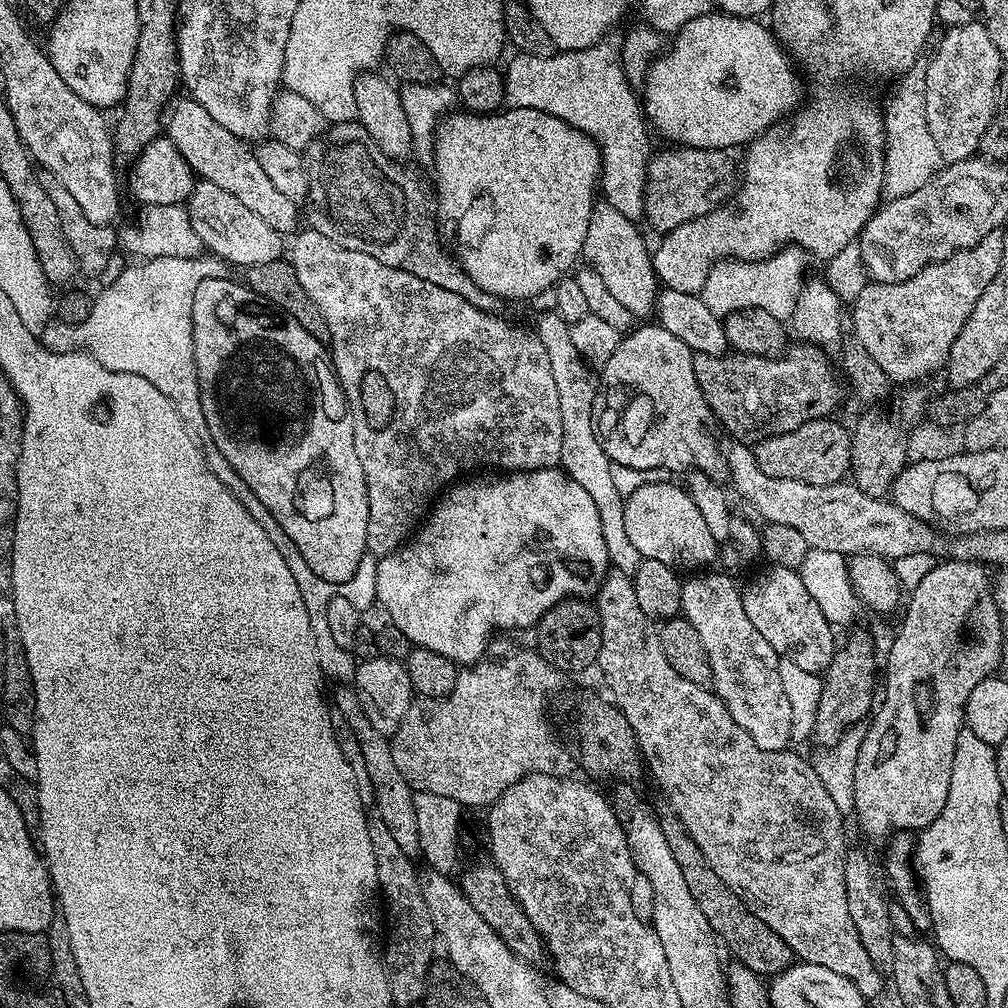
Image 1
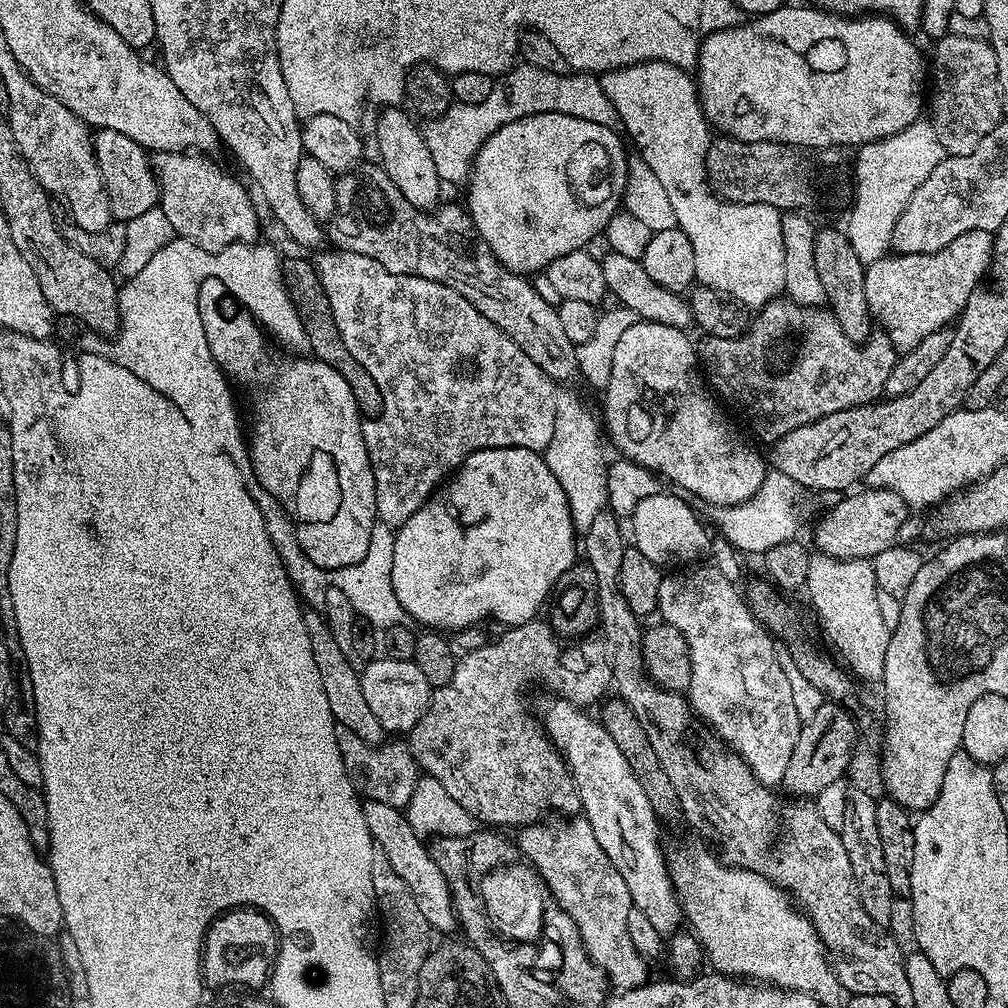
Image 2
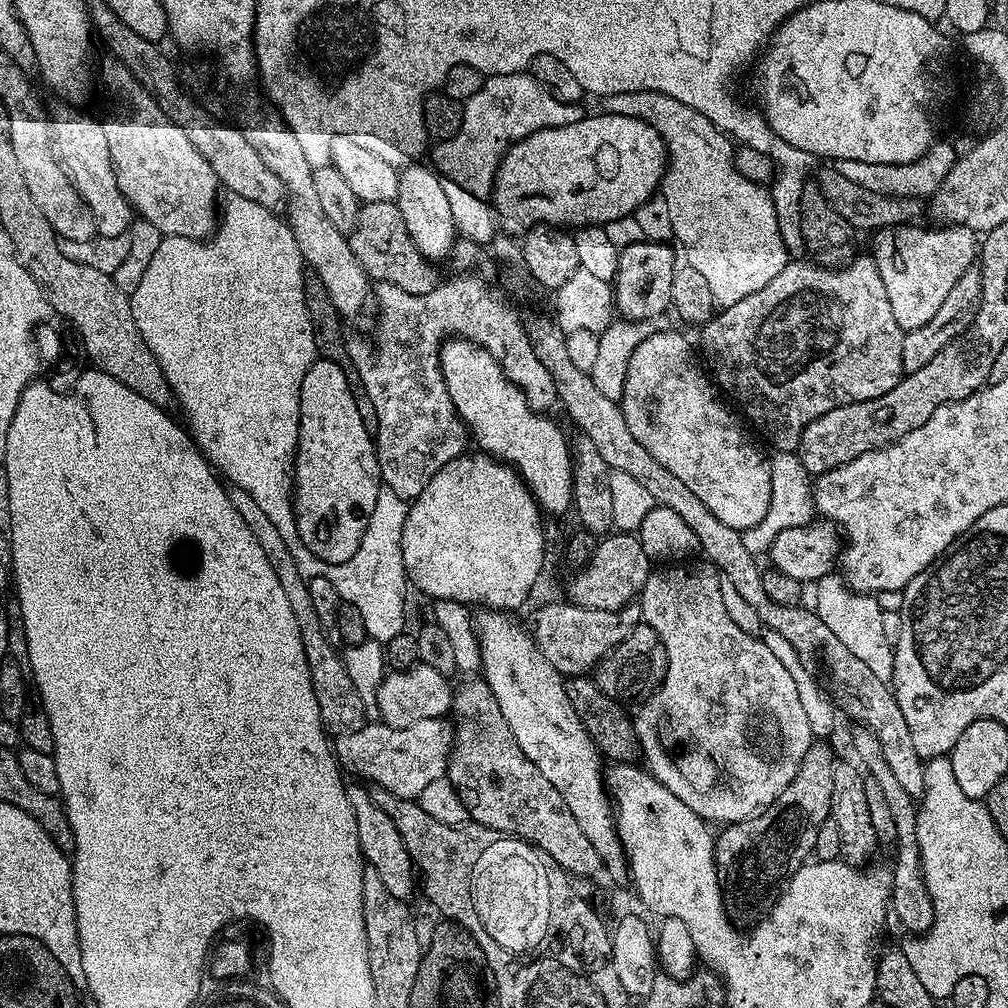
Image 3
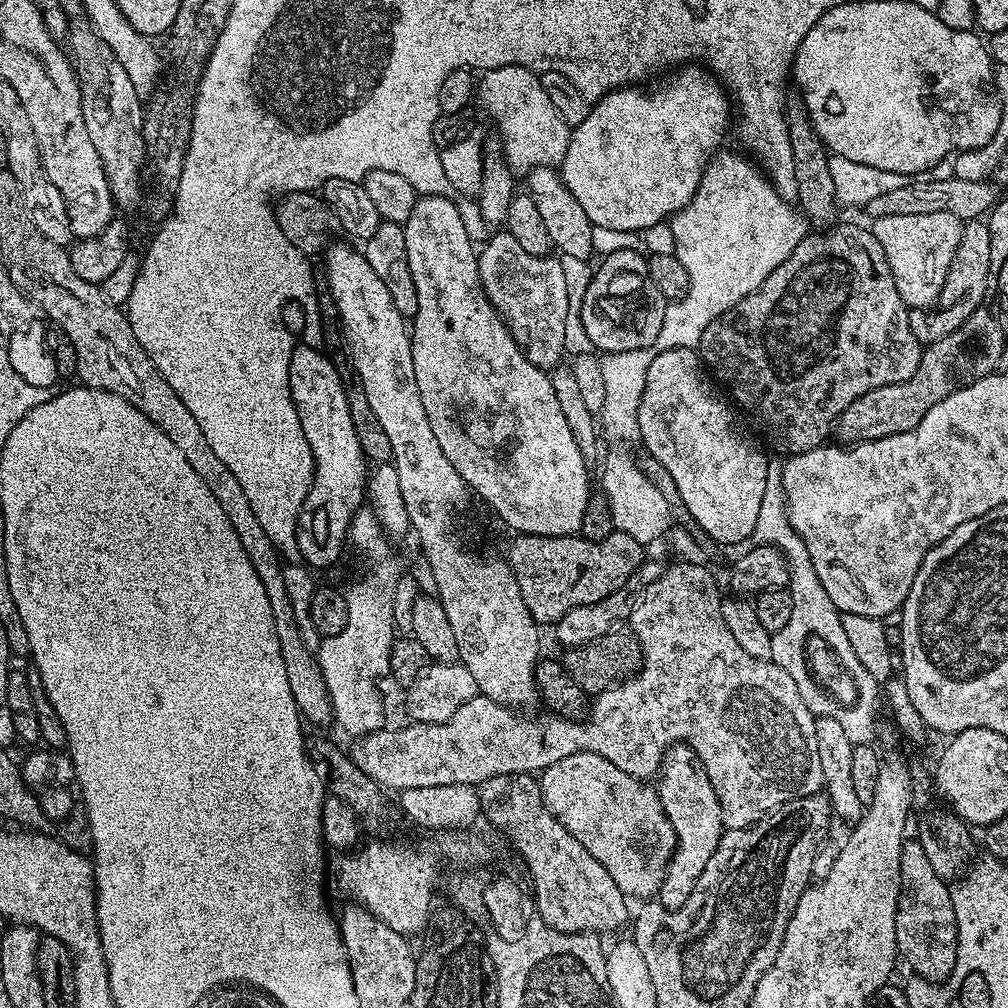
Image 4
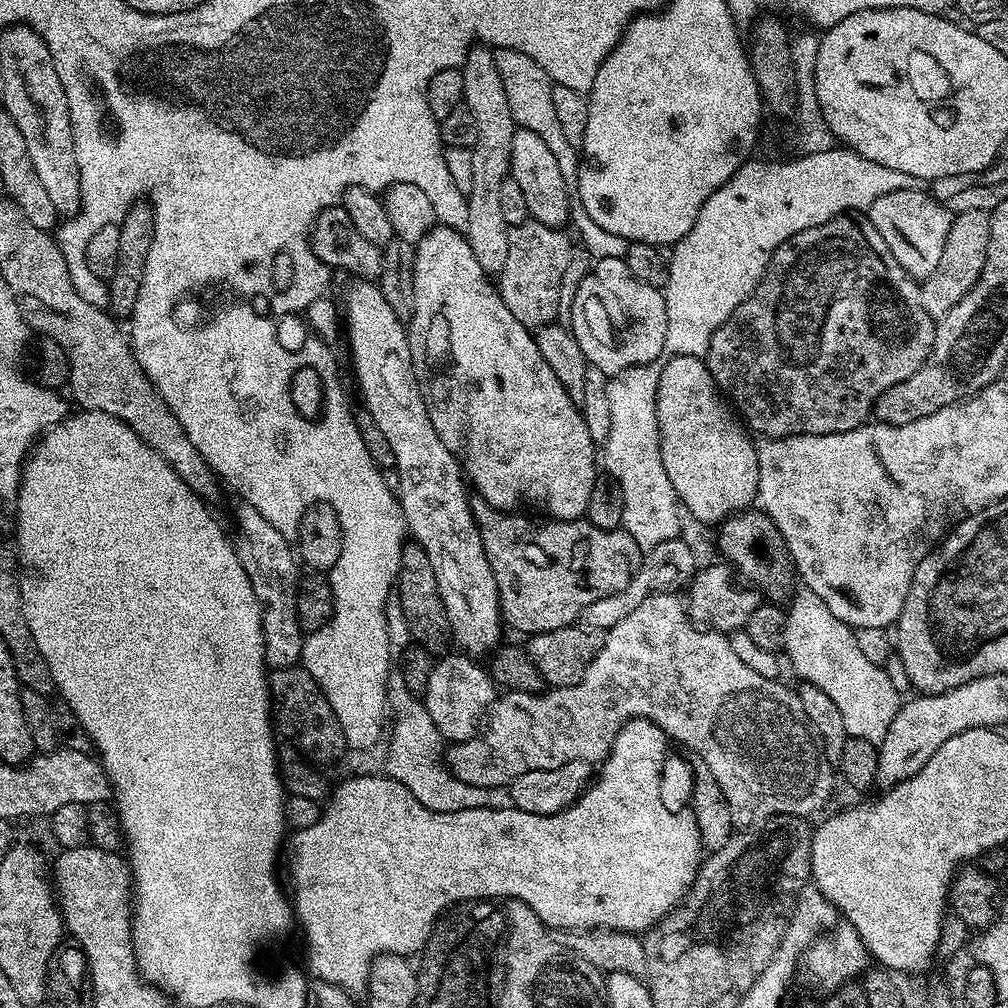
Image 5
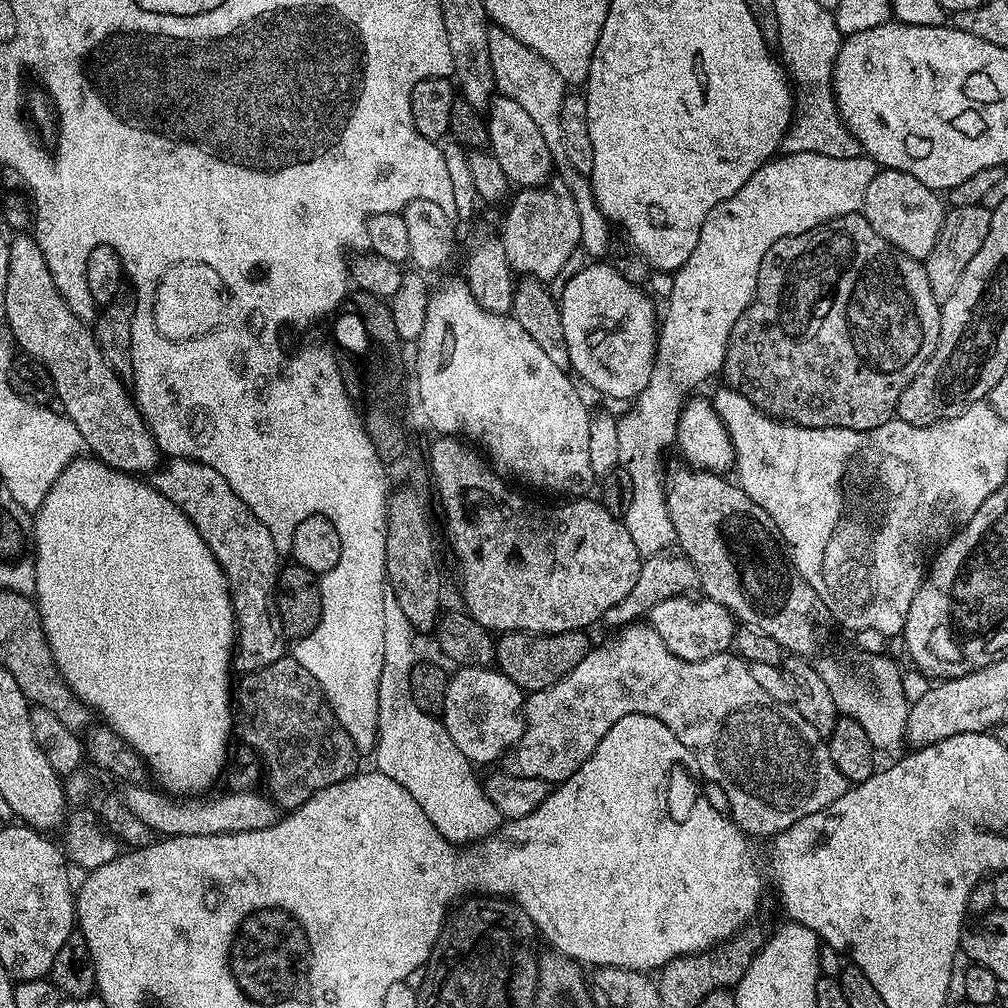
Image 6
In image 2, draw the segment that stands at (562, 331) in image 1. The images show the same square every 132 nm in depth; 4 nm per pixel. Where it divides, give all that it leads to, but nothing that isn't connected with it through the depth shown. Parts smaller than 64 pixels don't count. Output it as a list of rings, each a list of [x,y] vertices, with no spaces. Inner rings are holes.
[[[561,391],[554,406],[554,435],[542,453],[546,466],[558,478],[562,490],[566,492],[572,521],[577,533],[590,530],[594,518],[608,508],[608,487],[606,478],[610,468],[604,461],[604,444],[602,428],[594,417],[588,413],[584,400],[576,392]],[[597,424],[597,425],[596,425]],[[600,436],[601,440],[600,441]]]

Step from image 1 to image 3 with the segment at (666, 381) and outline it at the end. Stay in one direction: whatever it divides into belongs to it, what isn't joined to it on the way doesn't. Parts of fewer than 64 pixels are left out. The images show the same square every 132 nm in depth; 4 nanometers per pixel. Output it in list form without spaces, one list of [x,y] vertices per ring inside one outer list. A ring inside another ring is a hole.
[[[652,332],[648,337],[645,335],[638,342],[634,354],[630,354],[630,362],[626,366],[626,382],[622,390],[622,398],[618,403],[624,412],[626,426],[630,426],[630,434],[634,434],[634,438],[638,438],[638,443],[646,449],[650,458],[654,458],[654,462],[662,462],[662,466],[666,466],[666,470],[670,470],[670,474],[674,474],[674,478],[682,481],[706,505],[706,510],[710,510],[710,514],[714,514],[714,518],[718,518],[718,522],[726,522],[726,526],[730,526],[734,531],[744,533],[748,528],[758,526],[762,522],[762,518],[766,517],[766,510],[770,510],[770,460],[767,455],[763,456],[748,441],[747,434],[740,429],[739,422],[732,417],[733,409],[731,407],[728,409],[719,400],[721,397],[718,395],[709,373],[702,367],[698,356],[697,360],[695,354],[692,353],[691,346],[688,345],[687,338],[680,332]]]

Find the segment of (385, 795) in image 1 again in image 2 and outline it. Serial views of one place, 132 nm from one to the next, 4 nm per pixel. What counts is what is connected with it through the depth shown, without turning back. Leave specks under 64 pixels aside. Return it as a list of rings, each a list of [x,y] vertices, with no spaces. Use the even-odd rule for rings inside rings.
[[[305,611],[306,634],[310,634],[310,650],[314,650],[314,662],[318,666],[318,674],[322,674],[322,686],[326,690],[326,702],[330,702],[330,714],[337,724],[346,726],[346,730],[354,730],[358,738],[367,744],[381,745],[385,743],[386,733],[382,722],[370,710],[366,697],[362,694],[362,682],[357,665],[350,659],[349,653],[334,642],[334,634],[330,630],[328,621],[319,611]]]

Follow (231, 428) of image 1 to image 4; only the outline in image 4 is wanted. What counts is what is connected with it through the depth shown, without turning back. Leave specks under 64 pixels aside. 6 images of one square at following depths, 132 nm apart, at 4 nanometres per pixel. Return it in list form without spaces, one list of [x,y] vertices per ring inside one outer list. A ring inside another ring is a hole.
[[[303,346],[293,348],[288,385],[292,401],[298,410],[298,418],[302,422],[302,434],[306,434],[306,442],[310,442],[316,467],[312,485],[304,499],[304,508],[300,512],[296,541],[300,547],[300,560],[307,567],[319,570],[338,563],[340,555],[344,552],[344,544],[346,548],[346,541],[352,530],[352,519],[356,517],[356,513],[366,500],[370,464],[362,454],[362,446],[358,446],[358,434],[354,434],[354,421],[350,419],[350,406],[344,393],[344,376],[336,369],[335,362],[326,353]]]

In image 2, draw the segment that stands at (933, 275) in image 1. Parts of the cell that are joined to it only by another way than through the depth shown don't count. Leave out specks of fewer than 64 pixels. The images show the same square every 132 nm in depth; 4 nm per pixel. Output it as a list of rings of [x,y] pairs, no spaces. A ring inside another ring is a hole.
[[[970,230],[950,246],[942,246],[942,250],[930,254],[887,254],[880,260],[867,265],[864,270],[866,278],[866,302],[868,311],[875,323],[887,334],[897,353],[903,354],[918,346],[926,334],[945,331],[963,312],[970,294],[980,287],[992,266],[993,233],[986,230]]]

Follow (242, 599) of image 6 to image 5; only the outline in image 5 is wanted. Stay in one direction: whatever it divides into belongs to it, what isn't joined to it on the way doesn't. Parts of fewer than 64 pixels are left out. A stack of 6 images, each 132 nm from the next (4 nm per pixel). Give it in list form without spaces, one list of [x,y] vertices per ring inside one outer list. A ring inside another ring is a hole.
[[[243,502],[237,505],[234,543],[242,570],[246,570],[258,598],[264,635],[264,663],[272,670],[295,668],[304,655],[305,633],[300,631],[296,617],[296,590],[302,579],[301,561],[290,541],[282,538],[282,534],[278,534],[278,530],[274,530],[274,526],[254,510],[254,506]]]

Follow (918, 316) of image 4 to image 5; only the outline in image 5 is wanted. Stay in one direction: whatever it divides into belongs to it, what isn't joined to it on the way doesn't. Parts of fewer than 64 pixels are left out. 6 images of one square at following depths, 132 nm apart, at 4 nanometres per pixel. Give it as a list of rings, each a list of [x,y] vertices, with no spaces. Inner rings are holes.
[[[966,210],[953,215],[950,234],[946,234],[946,246],[942,246],[942,259],[934,266],[934,274],[930,274],[920,284],[920,306],[933,318],[945,316],[950,309],[958,306],[962,298],[972,289],[978,274],[982,274],[982,266],[986,266],[986,246],[990,246],[990,215],[982,210]]]

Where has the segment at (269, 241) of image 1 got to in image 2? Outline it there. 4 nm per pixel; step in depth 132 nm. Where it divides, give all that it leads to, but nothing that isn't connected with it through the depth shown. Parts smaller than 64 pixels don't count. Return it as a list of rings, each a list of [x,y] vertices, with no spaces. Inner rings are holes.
[[[157,152],[151,157],[156,174],[156,183],[160,185],[158,207],[166,214],[175,235],[188,239],[206,252],[221,252],[231,244],[251,244],[260,232],[260,220],[256,217],[256,208],[248,197],[248,192],[228,172],[222,172],[211,164],[209,157],[194,152]]]

